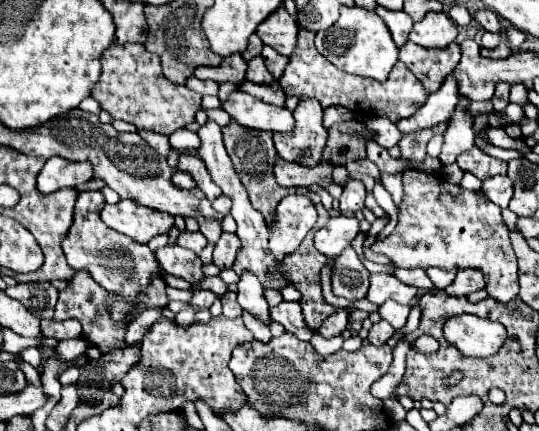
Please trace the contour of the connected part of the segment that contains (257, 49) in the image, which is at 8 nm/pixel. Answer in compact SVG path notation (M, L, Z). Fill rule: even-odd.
M253 33L253 39L249 39L249 47L247 47L241 55L243 55L243 59L245 59L245 61L251 61L253 57L261 55L261 49L263 49L263 41L259 39L259 35L255 35L255 33Z

